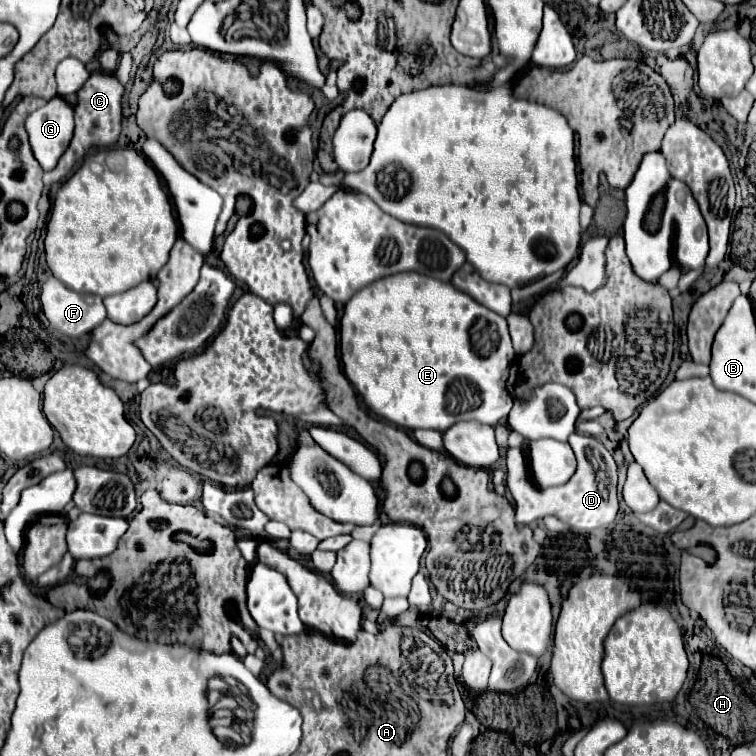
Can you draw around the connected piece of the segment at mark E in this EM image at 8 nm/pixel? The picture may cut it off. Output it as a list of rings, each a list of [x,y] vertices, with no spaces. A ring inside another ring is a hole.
[[[391,275],[391,279],[379,279],[379,283],[359,291],[345,305],[341,317],[341,361],[347,379],[375,415],[405,429],[435,429],[443,433],[451,425],[471,419],[497,425],[499,419],[509,415],[513,405],[505,385],[513,359],[511,337],[501,315],[475,303],[475,299],[451,283],[439,283],[439,279],[427,279],[427,275]],[[473,387],[475,401],[477,397],[481,399],[479,407],[473,401]]]

